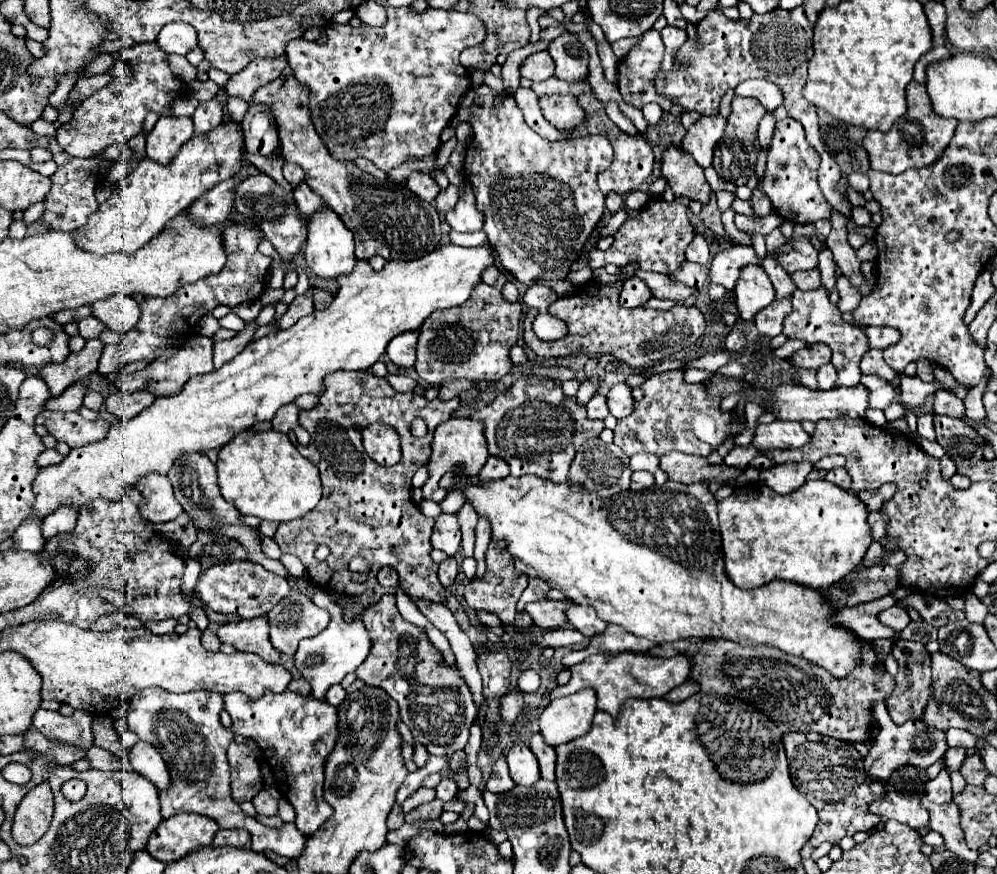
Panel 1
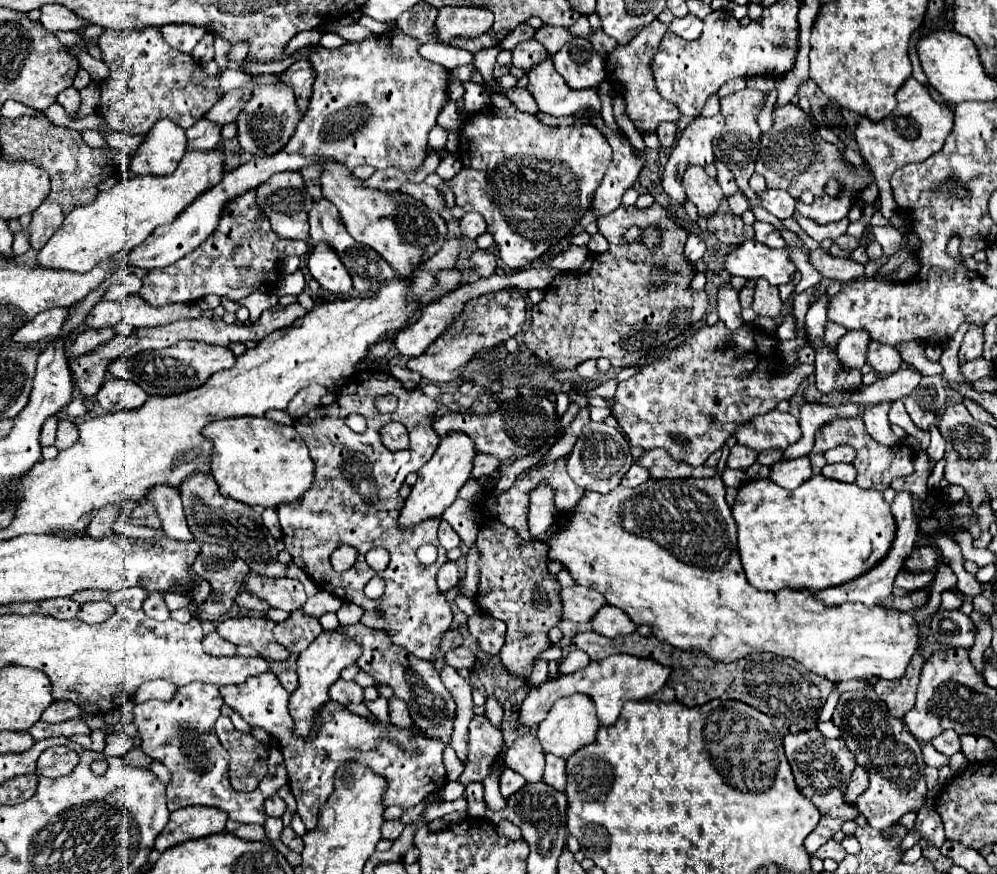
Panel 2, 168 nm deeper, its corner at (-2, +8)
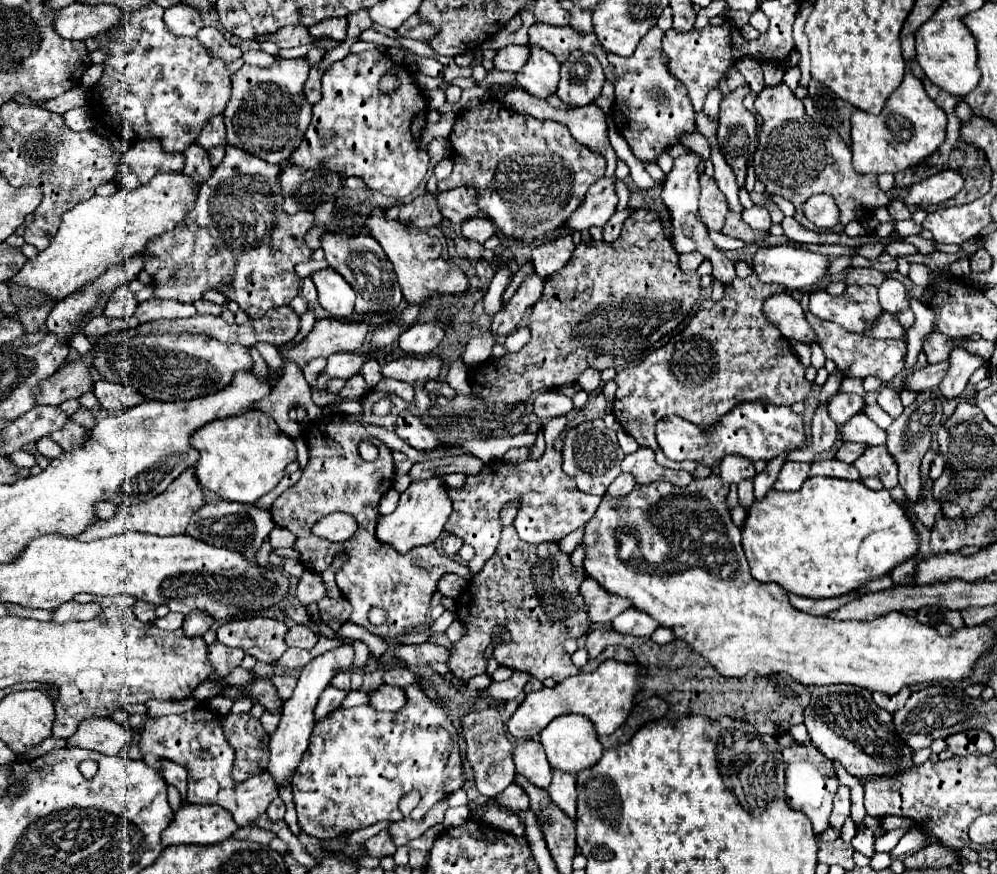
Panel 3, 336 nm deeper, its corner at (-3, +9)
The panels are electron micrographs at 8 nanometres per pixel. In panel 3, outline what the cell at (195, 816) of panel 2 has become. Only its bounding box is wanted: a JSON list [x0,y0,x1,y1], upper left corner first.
[163,804,237,846]

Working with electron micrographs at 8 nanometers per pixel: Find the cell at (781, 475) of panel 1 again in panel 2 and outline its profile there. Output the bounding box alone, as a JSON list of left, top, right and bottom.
[770,457,812,489]

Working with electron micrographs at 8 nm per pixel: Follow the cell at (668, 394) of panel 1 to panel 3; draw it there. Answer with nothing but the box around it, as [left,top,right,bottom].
[613,274,811,472]

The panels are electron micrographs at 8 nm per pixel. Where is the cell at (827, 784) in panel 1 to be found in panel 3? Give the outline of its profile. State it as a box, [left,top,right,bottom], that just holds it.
[783,744,839,836]

